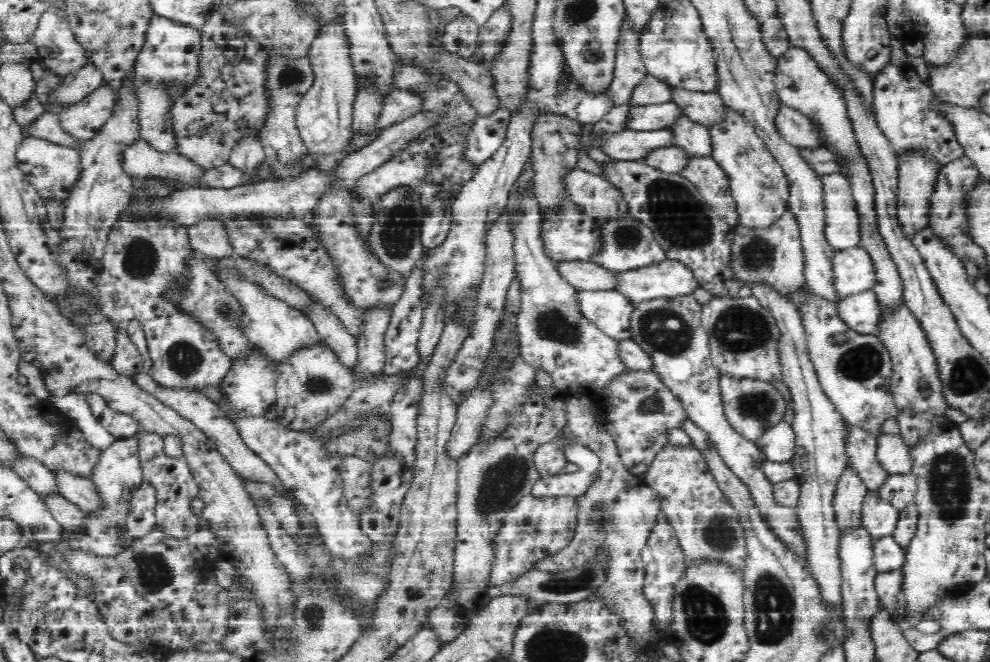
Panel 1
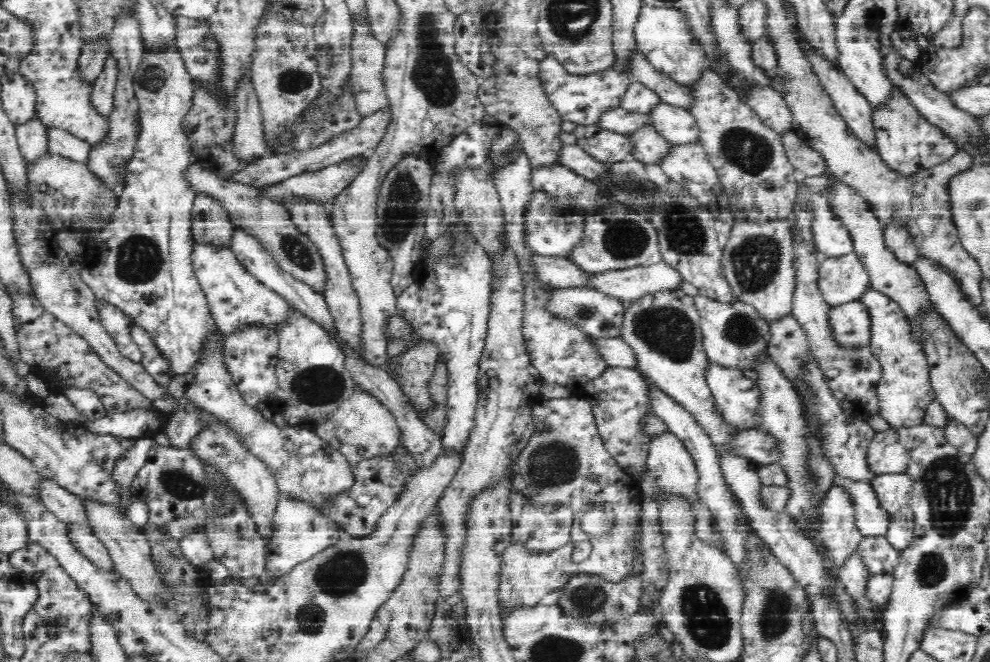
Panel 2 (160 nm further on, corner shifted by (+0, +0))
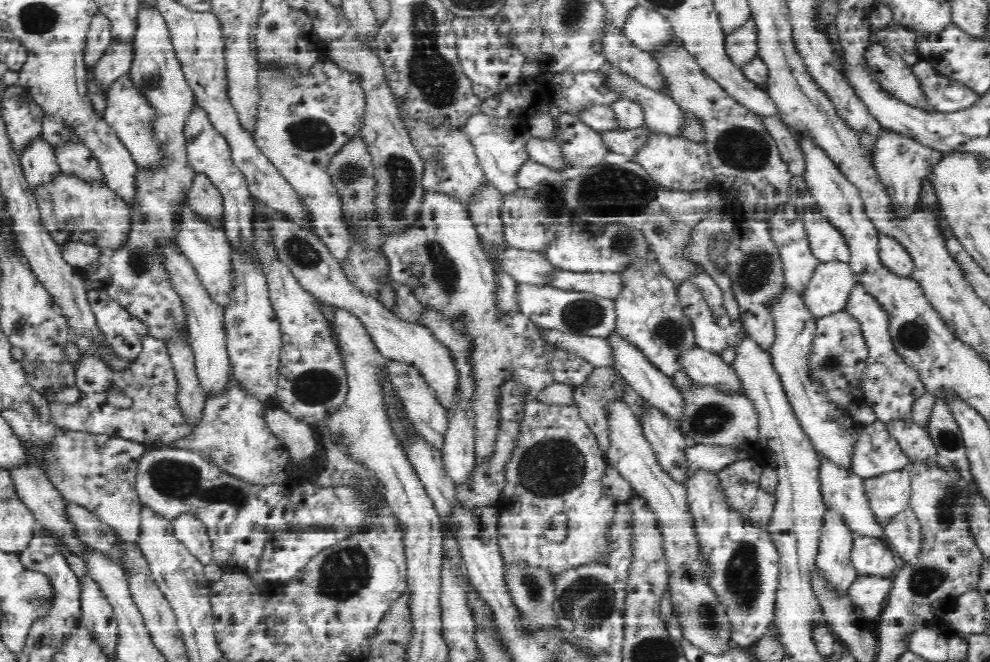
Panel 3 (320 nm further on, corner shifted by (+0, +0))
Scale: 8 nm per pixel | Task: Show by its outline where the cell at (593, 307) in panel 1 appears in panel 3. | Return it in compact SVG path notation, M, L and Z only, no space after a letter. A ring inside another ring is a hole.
M553 285L519 286L521 313L539 328L550 328L563 333L609 338L616 328L615 299L580 292L568 288L556 288Z

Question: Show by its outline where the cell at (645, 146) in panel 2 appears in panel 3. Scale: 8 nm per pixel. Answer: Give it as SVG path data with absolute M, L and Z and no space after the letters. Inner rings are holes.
M646 126L634 129L620 129L602 133L604 143L615 153L622 153L633 160L644 147L652 142L654 133Z

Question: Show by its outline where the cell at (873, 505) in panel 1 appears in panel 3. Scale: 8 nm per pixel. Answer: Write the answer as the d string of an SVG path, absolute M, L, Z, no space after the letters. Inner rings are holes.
M821 459L822 462L822 493L824 494L824 501L826 507L832 507L834 511L842 514L848 529L855 534L855 536L870 536L883 537L884 526L878 522L876 513L872 511L870 499L864 485L864 478L853 474L850 470L840 469L836 464Z

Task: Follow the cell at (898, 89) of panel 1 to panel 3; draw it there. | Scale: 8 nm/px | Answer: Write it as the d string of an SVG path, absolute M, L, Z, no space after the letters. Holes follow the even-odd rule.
M882 126L872 146L871 154L879 177L892 194L893 203L903 211L910 211L914 208L920 194L922 180L931 174L942 159L946 158L945 152L924 145L902 132Z

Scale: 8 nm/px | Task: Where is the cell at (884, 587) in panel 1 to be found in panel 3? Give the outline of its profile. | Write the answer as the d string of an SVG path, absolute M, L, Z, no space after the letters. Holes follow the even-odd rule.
M859 574L848 588L848 593L854 603L862 607L864 616L878 619L887 604L892 585L891 577Z

